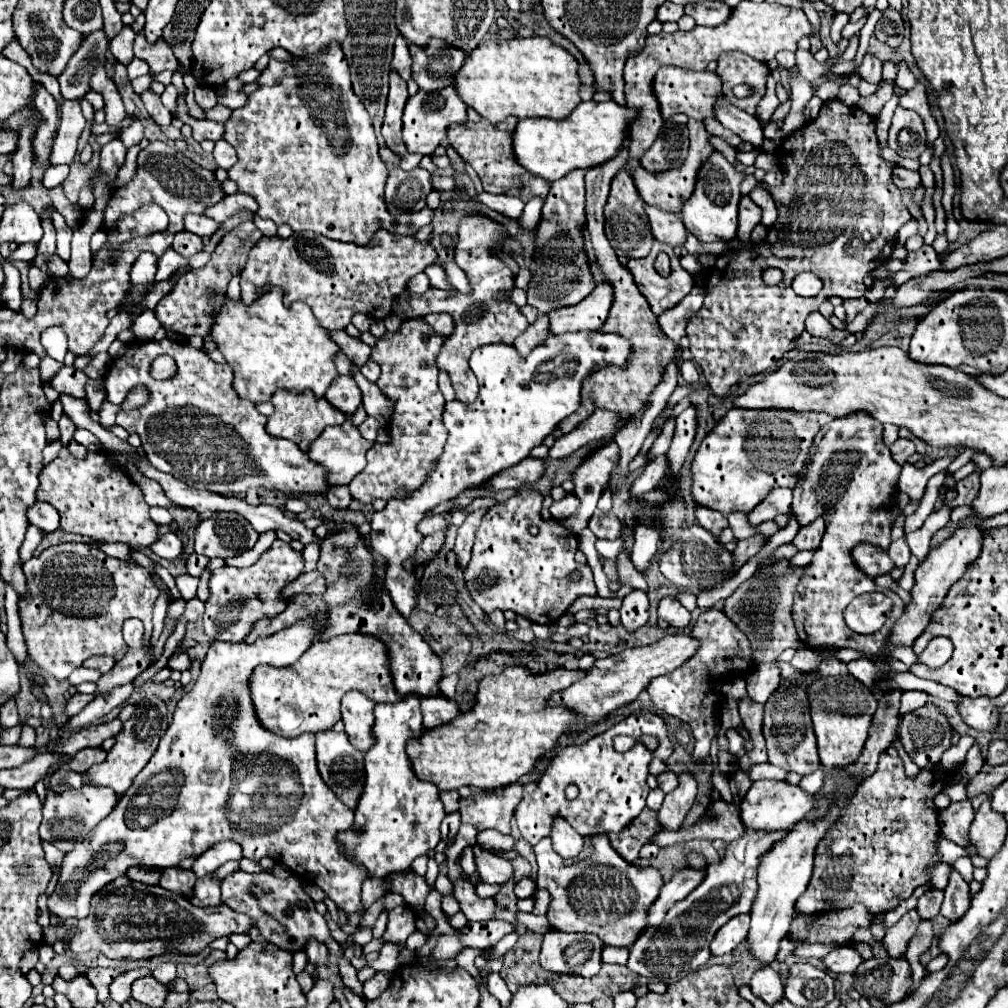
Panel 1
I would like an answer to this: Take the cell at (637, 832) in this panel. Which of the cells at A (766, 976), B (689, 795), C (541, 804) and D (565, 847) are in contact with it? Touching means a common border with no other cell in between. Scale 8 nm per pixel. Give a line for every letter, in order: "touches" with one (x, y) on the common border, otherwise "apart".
A: apart
B: touches (658, 821)
C: touches (628, 823)
D: apart

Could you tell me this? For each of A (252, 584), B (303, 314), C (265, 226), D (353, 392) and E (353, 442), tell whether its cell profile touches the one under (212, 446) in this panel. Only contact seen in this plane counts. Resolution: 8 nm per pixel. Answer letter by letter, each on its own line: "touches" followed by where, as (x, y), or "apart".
A: apart
B: touches (234, 387)
C: apart
D: apart
E: touches (322, 466)

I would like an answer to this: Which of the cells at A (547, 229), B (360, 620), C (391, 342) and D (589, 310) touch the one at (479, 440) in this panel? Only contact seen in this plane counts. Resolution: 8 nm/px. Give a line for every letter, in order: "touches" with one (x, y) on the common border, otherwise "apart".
A: touches (531, 350)
B: touches (394, 604)
C: touches (442, 451)
D: touches (575, 332)

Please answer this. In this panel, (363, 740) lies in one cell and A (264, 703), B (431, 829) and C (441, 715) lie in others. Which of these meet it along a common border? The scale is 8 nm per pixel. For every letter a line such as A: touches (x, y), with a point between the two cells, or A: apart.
A: touches (354, 690)
B: touches (371, 729)
C: apart

